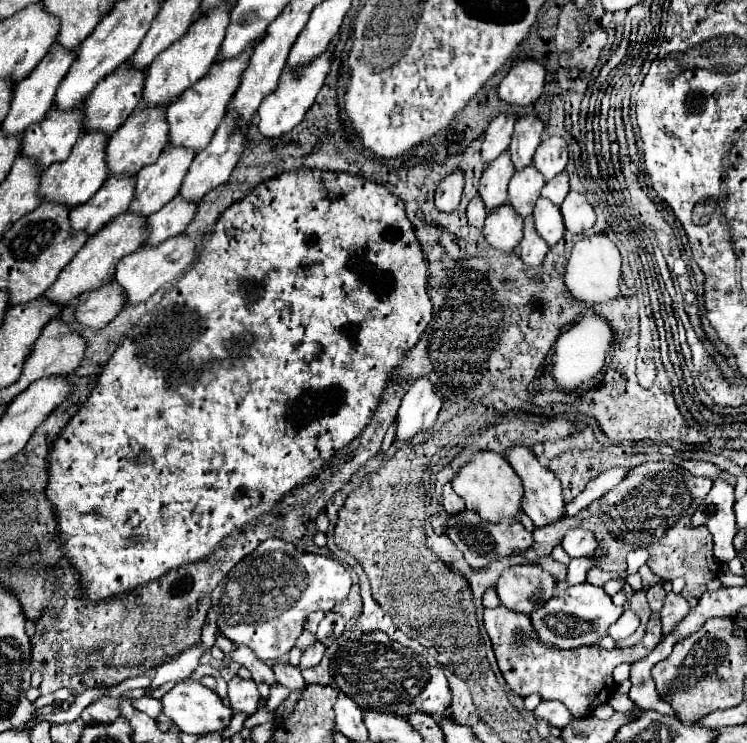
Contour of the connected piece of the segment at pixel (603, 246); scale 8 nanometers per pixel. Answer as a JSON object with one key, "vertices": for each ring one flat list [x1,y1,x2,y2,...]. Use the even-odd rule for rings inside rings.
{"vertices":[[603,233,587,235,575,243,565,269,565,287,575,301,585,303,589,307,609,303,621,295,619,279,621,279,621,253,615,247,615,243,607,239,607,235]]}

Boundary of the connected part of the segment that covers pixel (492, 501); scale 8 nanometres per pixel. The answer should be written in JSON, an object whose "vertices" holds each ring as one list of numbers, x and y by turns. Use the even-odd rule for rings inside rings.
{"vertices":[[479,451,473,455,473,459,453,477,453,491,463,497,465,507,475,511,481,519,487,519,489,523,499,523,499,519,517,519,523,513,523,491,521,491,521,479,513,471,513,467,507,463,507,459,493,451]]}

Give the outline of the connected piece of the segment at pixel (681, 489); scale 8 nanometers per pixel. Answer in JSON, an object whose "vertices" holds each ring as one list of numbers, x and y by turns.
{"vertices":[[667,461,659,463,643,463,627,473,623,481,607,491,601,499,591,503,575,517,563,517,551,527,535,529,535,549,531,549,533,559,547,557,557,547,559,537,563,537,569,529,587,527,593,531,599,549,606,555,596,560,594,567,606,572,619,573,625,565,627,551,645,547,649,551,647,567,661,579,673,581,675,577,683,577,687,587,683,591,685,599,703,595,707,591,707,581,717,577,721,563,713,557,713,541,705,526,691,527,689,517,701,505,705,495,711,491,713,481,707,477,693,477,683,467,677,467]]}

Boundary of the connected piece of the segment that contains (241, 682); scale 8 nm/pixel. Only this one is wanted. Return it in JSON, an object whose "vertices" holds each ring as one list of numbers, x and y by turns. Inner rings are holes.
{"vertices":[[235,675,229,683,229,705,235,713,243,711,245,715,251,715,259,709,259,689,253,679,241,679]]}

